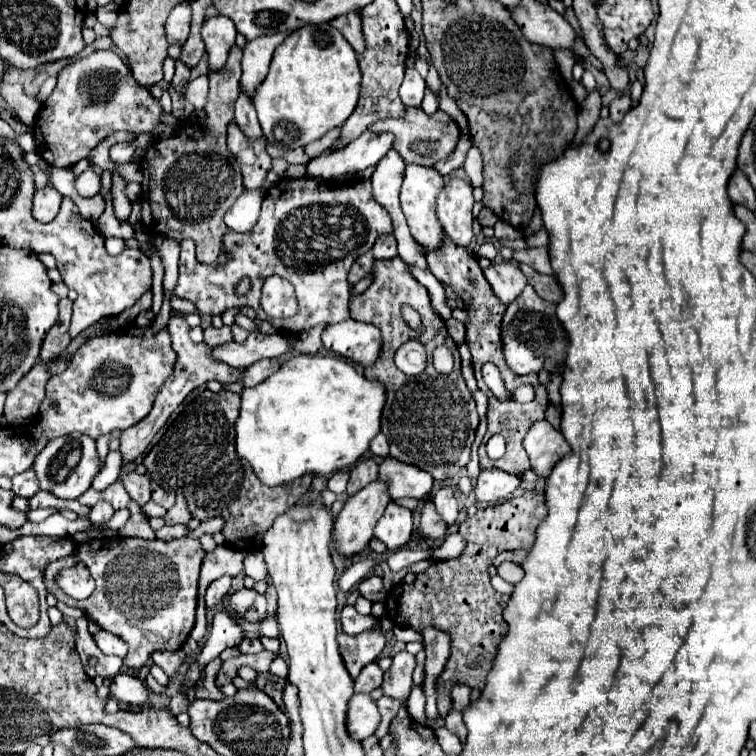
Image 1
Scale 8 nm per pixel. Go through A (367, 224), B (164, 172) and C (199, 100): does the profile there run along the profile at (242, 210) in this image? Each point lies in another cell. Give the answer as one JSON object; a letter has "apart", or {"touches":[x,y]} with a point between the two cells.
{"A":{"touches":[257,220]},"B":{"touches":[227,211]},"C":"apart"}

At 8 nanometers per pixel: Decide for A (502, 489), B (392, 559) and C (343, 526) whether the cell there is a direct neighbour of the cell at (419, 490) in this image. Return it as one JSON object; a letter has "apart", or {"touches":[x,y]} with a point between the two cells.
{"A":"apart","B":"apart","C":{"touches":[386,488]}}

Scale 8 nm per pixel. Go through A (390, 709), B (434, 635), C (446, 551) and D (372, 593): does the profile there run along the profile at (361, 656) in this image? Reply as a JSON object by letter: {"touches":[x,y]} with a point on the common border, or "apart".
{"A":"apart","B":"apart","C":"apart","D":"apart"}

